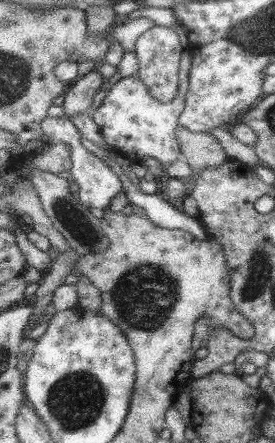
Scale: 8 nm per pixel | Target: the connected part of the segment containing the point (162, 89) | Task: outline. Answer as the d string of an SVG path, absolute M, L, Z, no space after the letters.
M153 26L151 30L139 36L137 51L135 51L139 60L139 80L145 84L147 92L163 104L171 102L179 92L179 64L184 50L173 28Z

